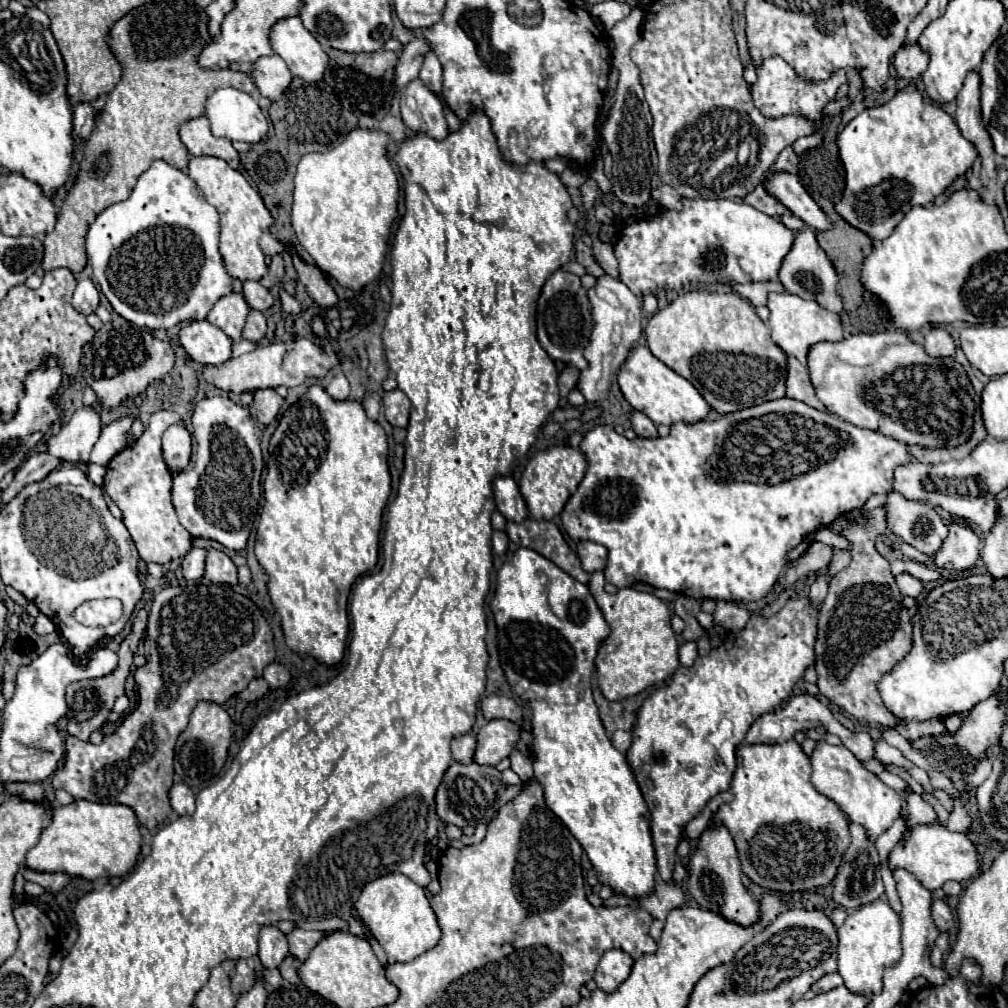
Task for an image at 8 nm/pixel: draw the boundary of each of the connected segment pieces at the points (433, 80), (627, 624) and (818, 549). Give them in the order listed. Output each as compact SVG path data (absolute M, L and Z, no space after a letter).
M428 52L424 56L424 64L422 64L422 70L420 70L420 80L424 82L424 86L432 94L440 94L442 92L442 64L436 58L434 52Z
M594 572L590 576L588 588L610 626L610 636L598 648L596 682L608 700L622 700L672 676L672 672L680 666L678 640L670 628L672 612L666 602L654 594L632 588L620 588L614 594L608 594L604 584L606 580L602 572Z
M814 542L808 550L806 556L802 556L796 566L788 566L786 574L780 578L780 584L794 584L800 576L808 576L808 574L816 574L824 568L828 568L832 560L832 548L820 542Z

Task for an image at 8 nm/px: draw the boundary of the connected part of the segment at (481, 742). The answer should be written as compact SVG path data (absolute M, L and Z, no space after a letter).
M490 720L486 726L478 732L478 748L474 762L496 766L502 758L510 756L516 748L516 742L520 738L520 726L510 720Z

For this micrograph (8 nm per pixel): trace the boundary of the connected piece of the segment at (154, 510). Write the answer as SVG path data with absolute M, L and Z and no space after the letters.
M162 410L152 414L152 420L148 422L138 442L118 452L108 462L106 476L104 476L104 490L122 510L124 524L132 540L136 542L140 558L146 562L156 562L156 564L168 564L172 560L182 558L184 552L188 552L192 542L192 536L178 522L176 510L172 506L172 500L170 500L172 474L168 466L164 464L162 448L160 448L160 438L164 430L172 424L182 424L182 418L176 412Z

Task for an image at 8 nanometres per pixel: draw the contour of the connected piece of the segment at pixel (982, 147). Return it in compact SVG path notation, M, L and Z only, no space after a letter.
M968 72L964 86L956 98L958 110L956 110L956 124L966 140L970 140L980 158L982 158L982 184L988 184L996 176L996 162L994 162L994 146L988 130L982 124L980 114L980 76L978 72Z

